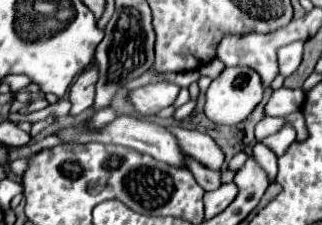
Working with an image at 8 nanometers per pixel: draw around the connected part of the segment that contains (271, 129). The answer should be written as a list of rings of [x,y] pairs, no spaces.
[[[267,116],[267,118],[263,118],[263,120],[255,126],[255,138],[257,138],[257,140],[267,138],[269,134],[275,134],[283,124],[285,124],[285,118],[271,118],[271,116]]]

